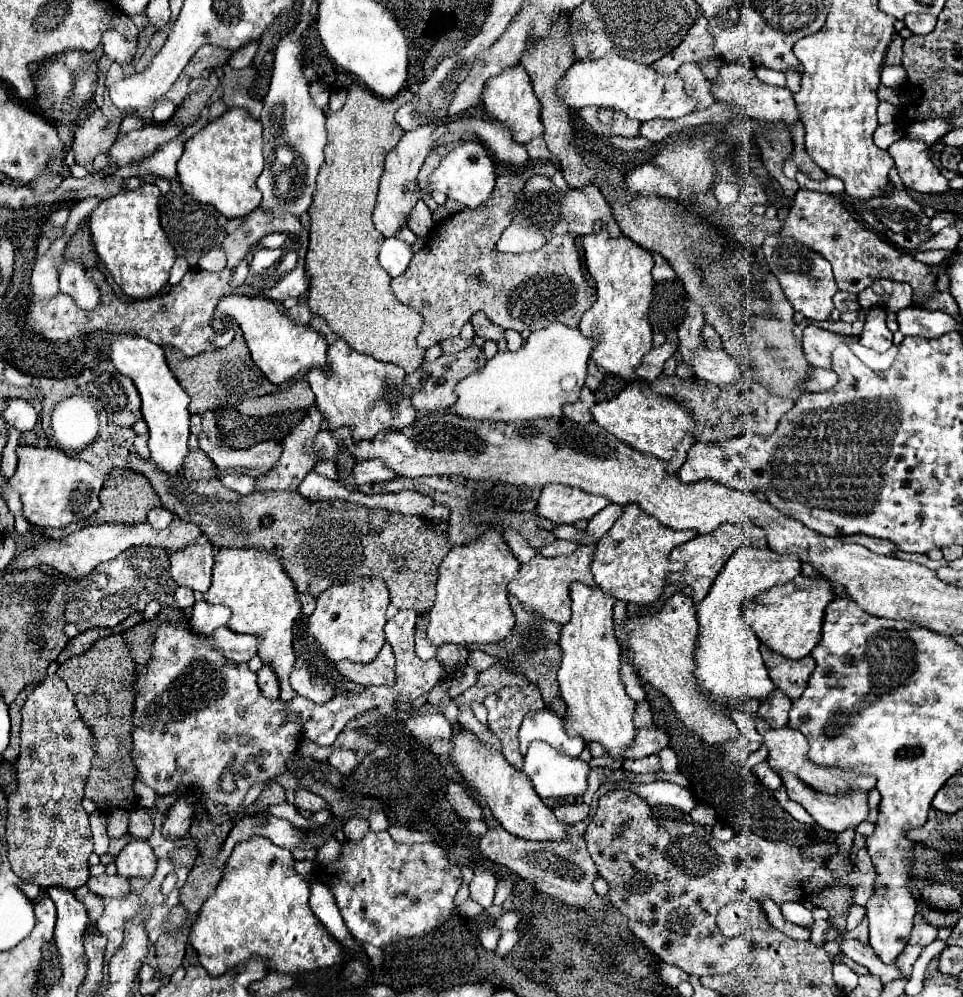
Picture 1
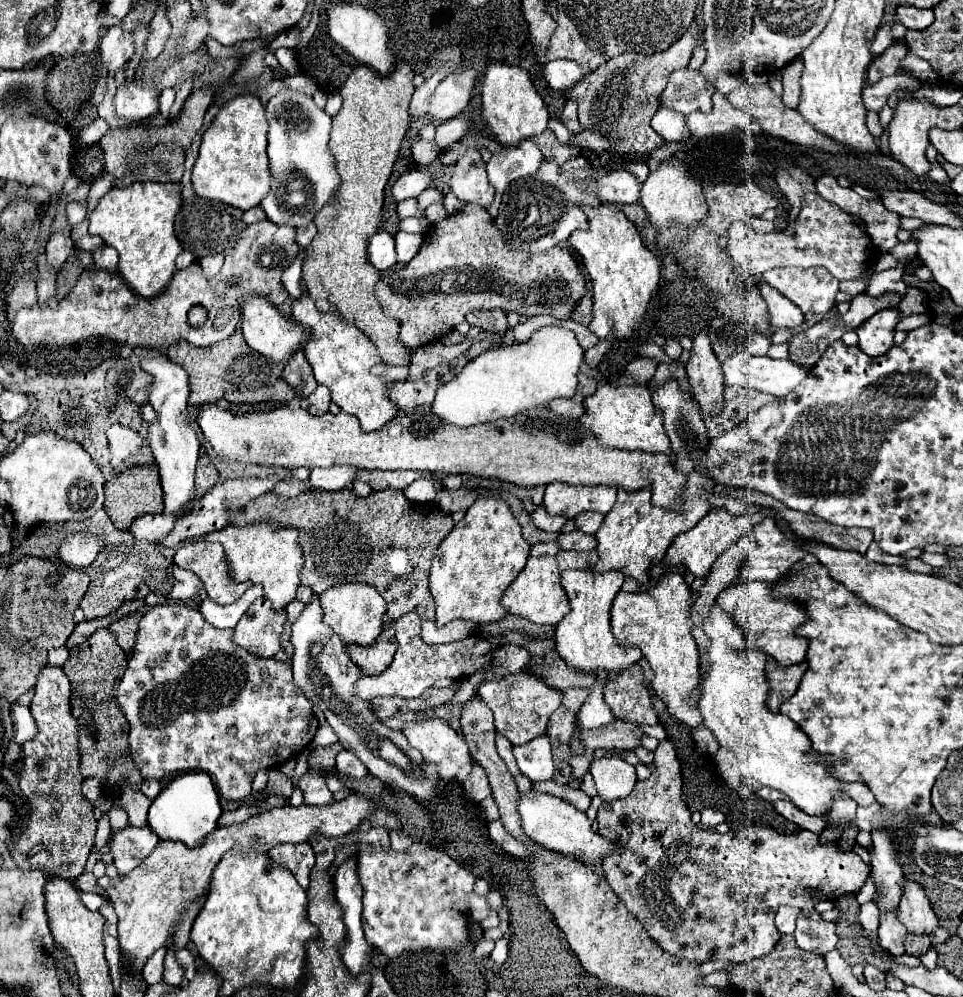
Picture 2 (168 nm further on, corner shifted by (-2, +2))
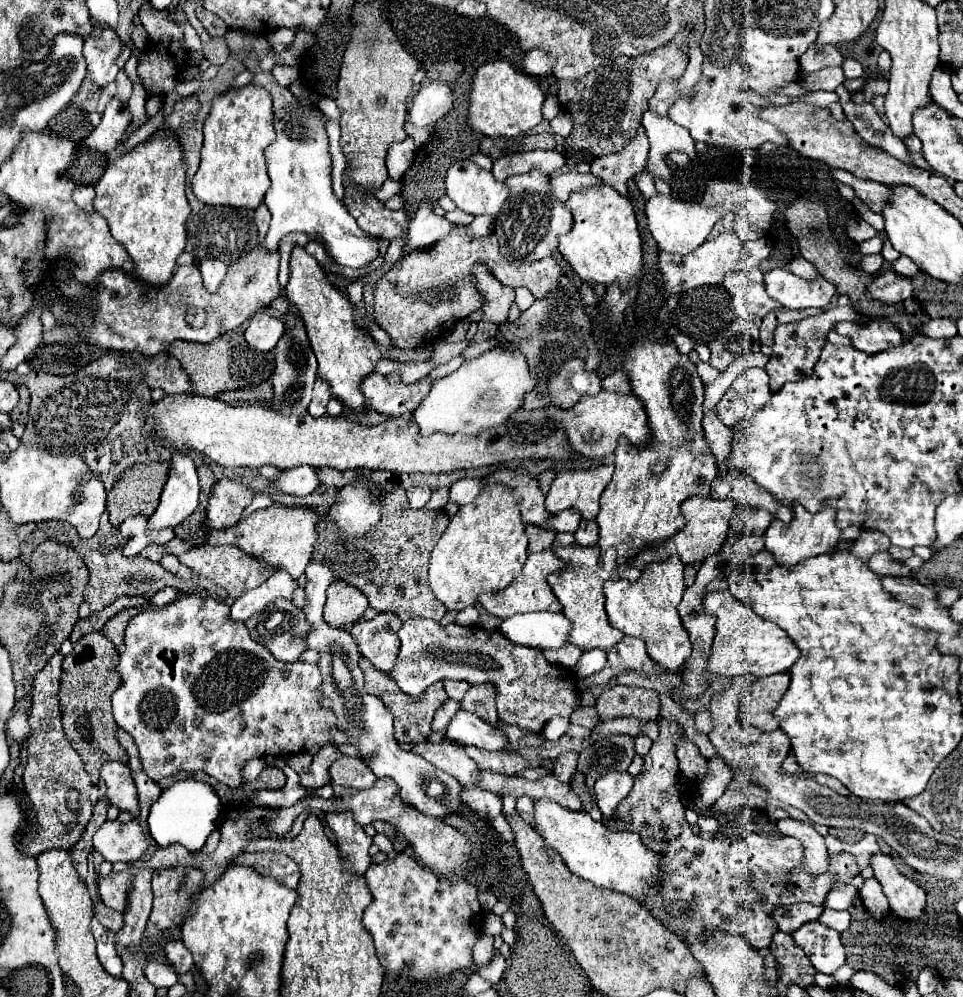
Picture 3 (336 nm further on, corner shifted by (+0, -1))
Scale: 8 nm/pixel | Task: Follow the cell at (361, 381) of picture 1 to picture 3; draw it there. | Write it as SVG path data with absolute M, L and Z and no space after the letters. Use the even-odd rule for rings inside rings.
M294 247L290 257L290 281L286 285L286 297L290 305L298 309L298 315L304 321L308 341L318 359L318 377L330 385L330 395L340 399L346 409L352 413L362 413L366 405L364 393L360 393L360 381L364 381L368 373L374 373L382 353L368 333L356 329L350 301L342 291L332 287L318 261L302 247Z

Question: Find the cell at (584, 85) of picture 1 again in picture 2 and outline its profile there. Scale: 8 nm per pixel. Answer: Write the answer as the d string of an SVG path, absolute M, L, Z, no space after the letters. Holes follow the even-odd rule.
M558 58L558 60L550 60L550 62L542 64L542 76L554 90L566 90L574 82L582 80L586 76L586 72L574 60Z

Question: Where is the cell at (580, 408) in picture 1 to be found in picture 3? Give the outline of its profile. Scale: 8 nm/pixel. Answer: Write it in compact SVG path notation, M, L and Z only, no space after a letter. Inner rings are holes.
M582 359L566 361L558 373L554 373L548 381L550 393L550 407L572 409L582 395L596 395L600 391L600 379L592 371L584 369Z

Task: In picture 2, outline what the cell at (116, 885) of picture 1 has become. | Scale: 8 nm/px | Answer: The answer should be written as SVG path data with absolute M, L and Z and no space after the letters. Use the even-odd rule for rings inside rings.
M348 794L344 800L326 804L326 806L308 806L302 804L300 808L282 806L262 812L258 816L250 816L242 824L234 824L228 828L216 828L204 842L204 846L188 848L184 842L158 842L154 852L146 860L140 862L130 874L108 878L98 878L98 884L104 888L108 900L112 902L118 914L118 936L120 936L120 952L128 958L132 970L140 972L146 964L146 958L166 944L168 936L172 934L176 922L180 922L182 912L190 906L196 898L200 898L210 884L212 870L216 868L218 860L224 852L236 850L258 850L268 852L276 844L282 842L308 842L314 832L320 832L326 838L336 838L352 832L360 822L368 820L376 810L376 802L370 796L362 794Z

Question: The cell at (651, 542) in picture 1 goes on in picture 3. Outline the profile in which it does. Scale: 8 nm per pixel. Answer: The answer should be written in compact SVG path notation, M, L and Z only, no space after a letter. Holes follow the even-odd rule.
M634 343L632 349L626 353L624 371L628 371L632 381L632 393L644 403L648 413L648 425L652 431L652 445L636 447L624 436L620 437L618 447L614 451L614 477L604 489L600 497L600 517L596 523L600 527L600 549L614 547L618 551L618 565L630 565L630 559L636 557L646 547L658 547L676 535L684 525L686 519L680 513L680 505L694 495L708 497L710 483L718 475L716 457L710 451L710 445L702 431L702 403L704 403L704 383L696 373L696 365L690 363L688 355L680 355L672 343Z

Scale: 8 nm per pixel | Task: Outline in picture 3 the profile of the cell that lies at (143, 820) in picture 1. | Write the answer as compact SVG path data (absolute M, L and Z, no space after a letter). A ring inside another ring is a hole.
M108 761L104 763L100 777L104 779L104 785L106 785L108 803L118 807L120 811L128 811L134 817L138 817L140 815L138 791L136 791L136 783L132 781L128 765L118 761Z

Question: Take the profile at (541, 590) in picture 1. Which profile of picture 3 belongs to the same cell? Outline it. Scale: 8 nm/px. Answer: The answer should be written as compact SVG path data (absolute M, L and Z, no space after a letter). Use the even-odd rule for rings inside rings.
M540 551L540 553L530 553L528 559L526 559L526 565L522 569L522 573L514 579L514 583L510 583L506 589L498 591L498 593L482 593L478 597L478 603L490 613L490 615L496 615L500 619L508 619L512 615L518 615L518 613L532 613L532 611L552 611L552 613L560 613L562 611L562 605L560 601L556 599L554 591L550 589L546 577L552 573L552 571L562 571L566 569L568 563L560 561L558 557L554 557L552 551Z

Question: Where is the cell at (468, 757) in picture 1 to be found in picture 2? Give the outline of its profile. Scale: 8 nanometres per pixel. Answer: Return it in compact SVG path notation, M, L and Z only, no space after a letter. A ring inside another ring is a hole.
M530 790L528 794L520 794L518 812L522 816L524 832L534 842L538 842L550 850L562 852L562 854L572 854L572 856L580 858L586 866L592 866L592 868L602 866L602 860L620 848L620 846L614 846L614 842L600 836L598 832L594 832L588 816L584 812L576 810L572 804L568 804L562 798L556 798L552 794L544 794L544 792L536 792L536 790Z

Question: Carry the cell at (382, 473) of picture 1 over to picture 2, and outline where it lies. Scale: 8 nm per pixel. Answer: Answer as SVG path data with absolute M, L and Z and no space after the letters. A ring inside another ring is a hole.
M332 466L332 468L312 468L308 484L316 490L342 490L352 484L356 468L352 466Z

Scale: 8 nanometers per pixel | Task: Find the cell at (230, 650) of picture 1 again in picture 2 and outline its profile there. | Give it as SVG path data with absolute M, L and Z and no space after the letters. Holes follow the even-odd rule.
M260 598L236 624L234 642L250 650L252 654L258 654L262 658L272 658L282 648L284 622L286 622L286 610L274 610L270 600Z

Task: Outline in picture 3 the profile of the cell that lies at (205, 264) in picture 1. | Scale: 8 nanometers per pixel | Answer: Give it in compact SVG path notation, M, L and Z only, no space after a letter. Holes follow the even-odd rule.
M200 261L198 263L202 279L204 279L204 287L208 291L216 291L216 287L222 283L224 275L226 275L226 263L222 261Z

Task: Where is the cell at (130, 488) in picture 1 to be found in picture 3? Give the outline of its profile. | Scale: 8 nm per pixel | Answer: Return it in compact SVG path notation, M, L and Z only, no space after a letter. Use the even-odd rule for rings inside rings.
M168 461L134 465L120 475L120 481L108 491L108 513L114 527L132 515L150 517L156 511L168 467Z

